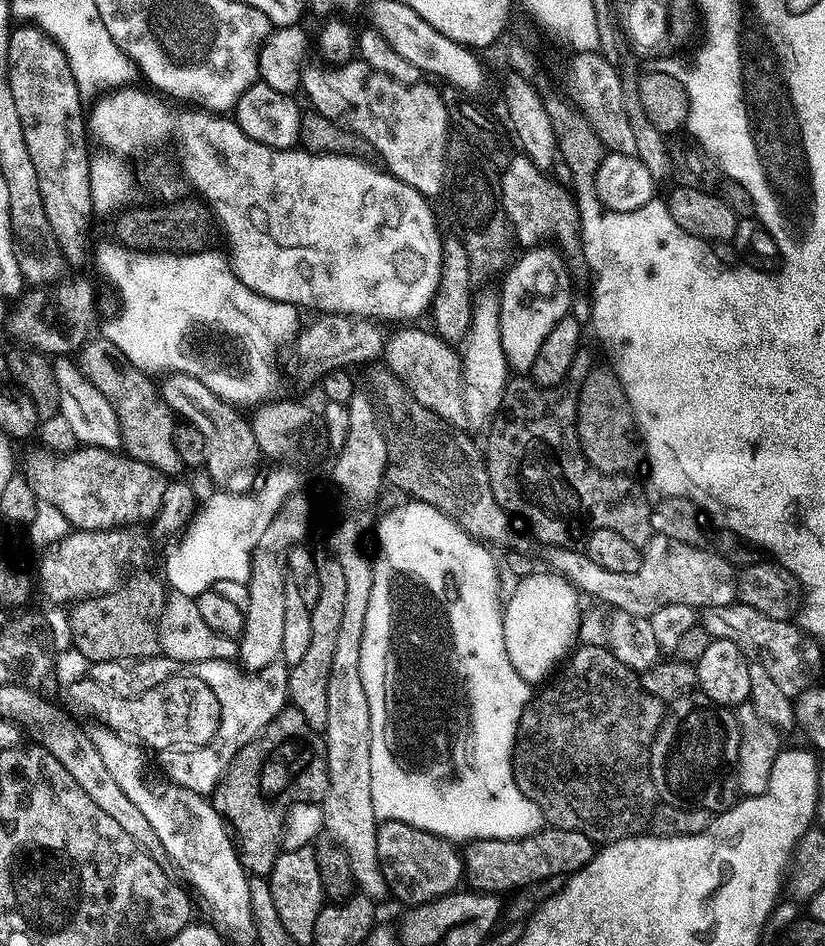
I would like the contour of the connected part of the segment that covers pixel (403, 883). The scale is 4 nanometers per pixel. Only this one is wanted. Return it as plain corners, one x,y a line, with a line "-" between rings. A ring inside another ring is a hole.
397,820
381,823
376,829
376,841
378,862
388,883
388,891
407,906
429,904
431,900
449,896
461,887
465,879
464,857
453,841
443,840
440,836

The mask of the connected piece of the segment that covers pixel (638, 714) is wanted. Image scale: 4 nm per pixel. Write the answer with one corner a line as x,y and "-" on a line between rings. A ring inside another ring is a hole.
584,644
577,652
576,650
577,648
567,657
566,663
568,662
568,665
561,670
560,677
541,696
540,693
533,695
524,707
524,713
516,731
516,745
512,756
513,774
516,785
520,787
522,794
538,806
538,810
551,827
562,830
578,830
578,834
586,834
586,838
590,838
597,845
603,846
613,844
615,840
622,838
639,836
651,825
652,815
658,803
654,778
652,777
652,744
656,741
656,735
661,724
664,723
666,704
657,696
651,696
649,692
641,690
632,669
627,668
622,662
618,662
618,658
614,658
614,654
606,646
600,645
599,648
596,644

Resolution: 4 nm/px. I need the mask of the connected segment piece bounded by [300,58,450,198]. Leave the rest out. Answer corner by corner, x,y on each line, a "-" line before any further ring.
353,58
335,66
320,64
312,64
309,68
307,65
300,70
300,88
308,95
308,100
312,103
309,105
326,118
330,118
330,122
338,122
338,126
346,126
362,134
362,138
366,138
366,142
374,146
379,163
393,176
406,182
406,186
418,190
426,198
438,195
444,188
444,156
446,160
450,152
448,147
450,129
448,127
449,105
444,104
439,90
435,88
437,85
427,84
427,82
418,84
394,82
394,78
374,70
374,66
366,66
366,62
359,58

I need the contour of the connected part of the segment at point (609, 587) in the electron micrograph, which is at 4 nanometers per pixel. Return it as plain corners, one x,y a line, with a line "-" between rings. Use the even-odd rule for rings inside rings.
653,535
642,549
642,566
634,574
614,574
605,570
588,556
587,551
575,552
568,546
552,546
547,549
551,571
559,573
585,596
594,596
609,604
609,609
626,614
652,616
654,610
670,606
674,602
690,604
700,610
714,606
735,604
738,600
738,572
726,558
707,547
686,545
668,537

